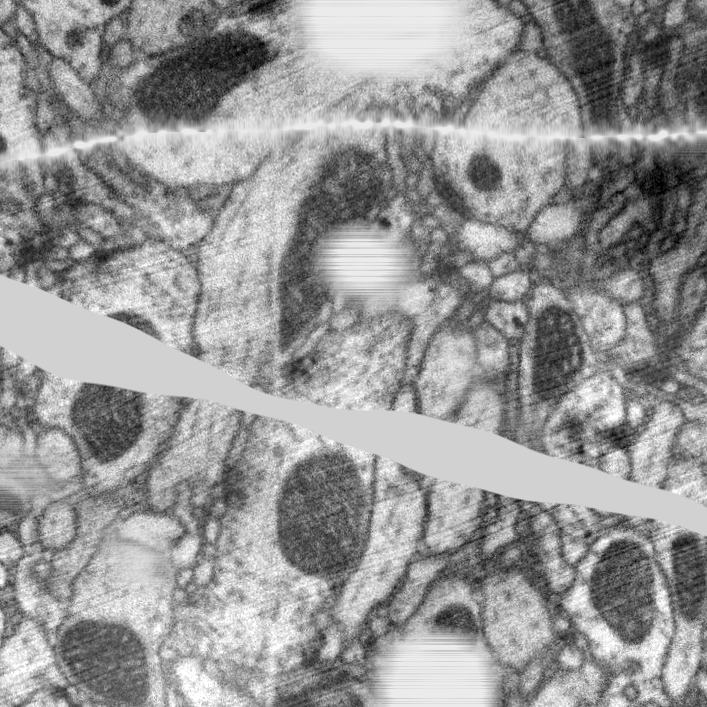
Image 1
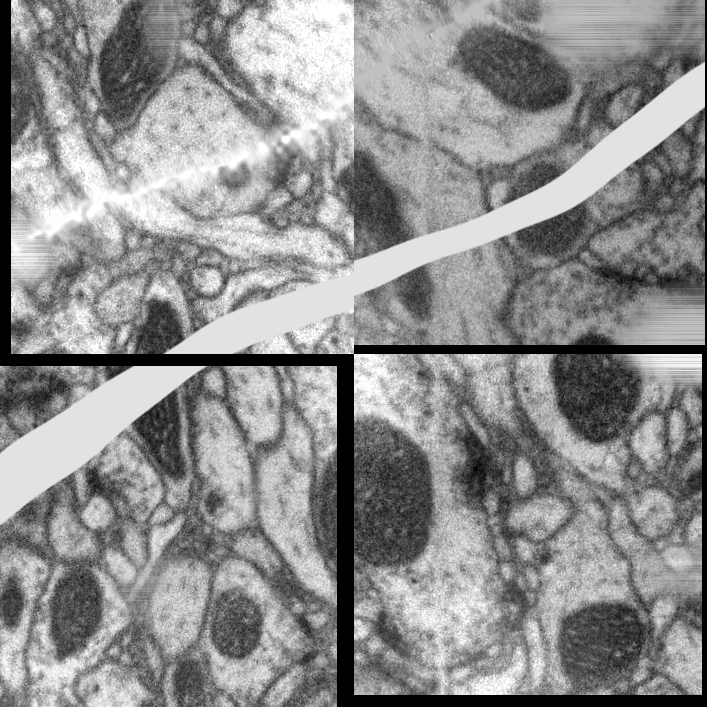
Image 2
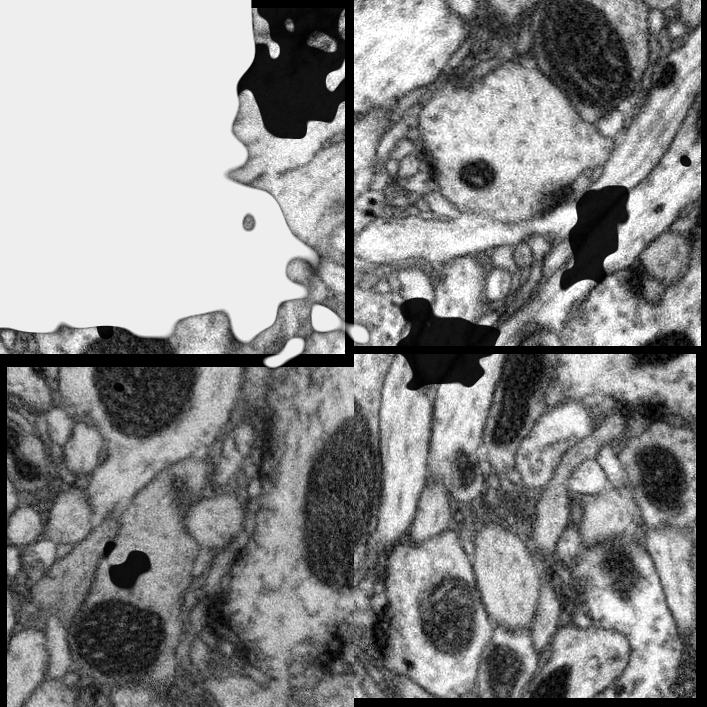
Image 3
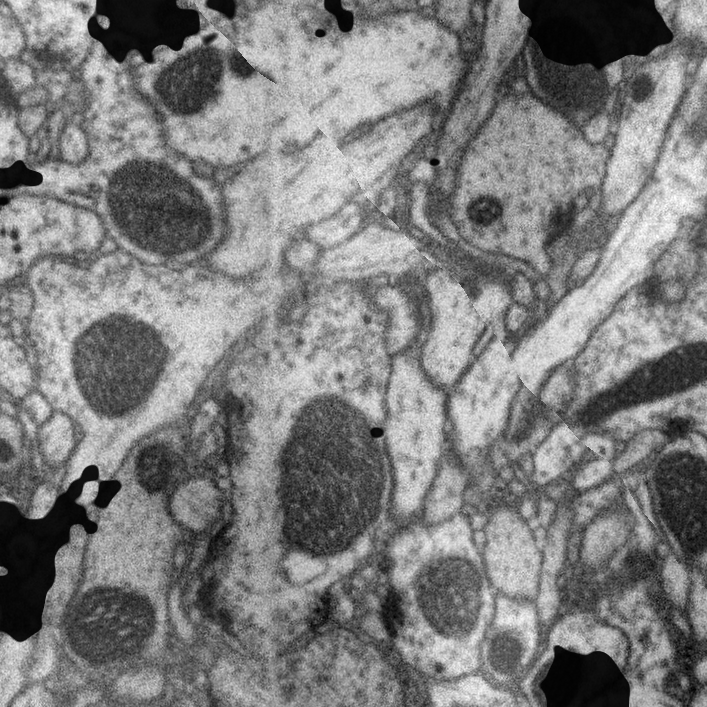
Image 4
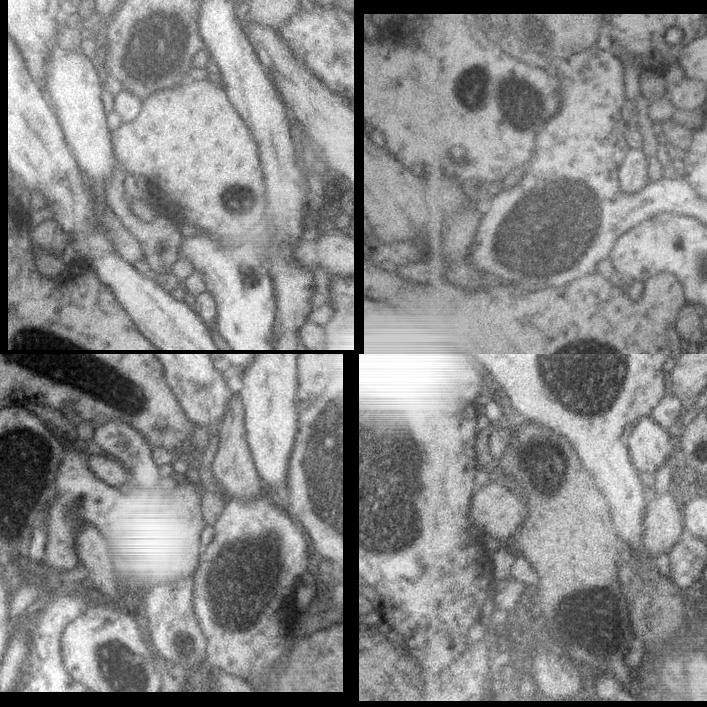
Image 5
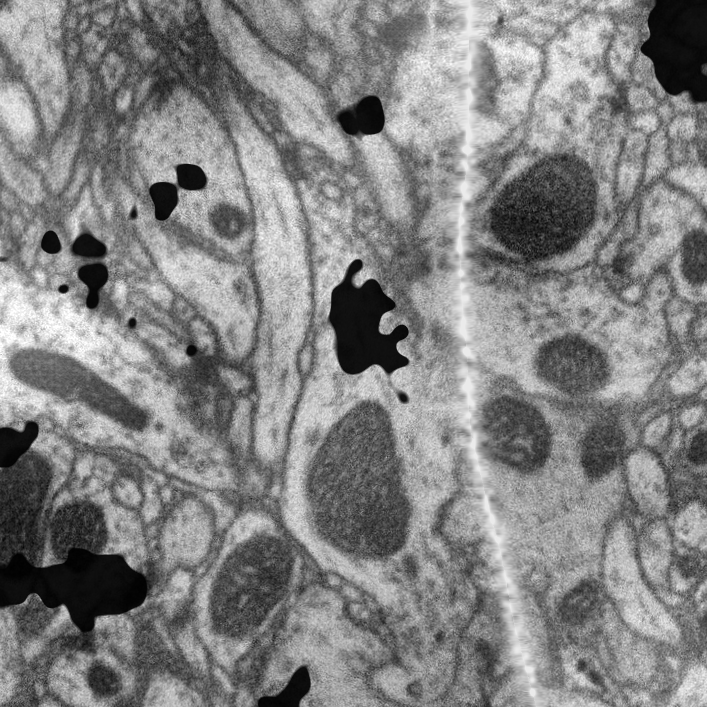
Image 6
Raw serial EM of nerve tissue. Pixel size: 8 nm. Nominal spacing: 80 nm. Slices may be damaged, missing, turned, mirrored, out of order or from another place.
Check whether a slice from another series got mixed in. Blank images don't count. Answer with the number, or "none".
none

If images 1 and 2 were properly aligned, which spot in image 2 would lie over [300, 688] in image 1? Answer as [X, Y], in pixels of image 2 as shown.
[406, 678]

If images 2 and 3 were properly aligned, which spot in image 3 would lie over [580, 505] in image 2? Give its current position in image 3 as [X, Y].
[158, 505]

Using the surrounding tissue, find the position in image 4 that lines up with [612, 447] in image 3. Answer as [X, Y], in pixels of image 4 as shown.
[642, 463]

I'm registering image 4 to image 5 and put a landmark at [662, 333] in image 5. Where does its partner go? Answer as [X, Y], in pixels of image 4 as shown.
[46, 311]

